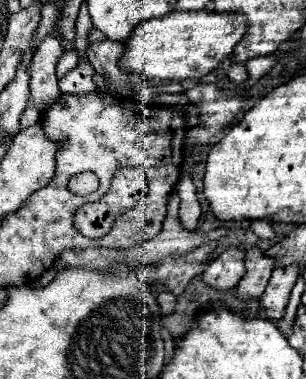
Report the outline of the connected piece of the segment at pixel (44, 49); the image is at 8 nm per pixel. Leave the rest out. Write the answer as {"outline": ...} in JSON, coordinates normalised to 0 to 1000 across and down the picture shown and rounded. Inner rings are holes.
{"outline":[[[147,95],[114,132],[101,169],[101,264],[127,296],[167,280],[167,269],[180,269],[199,248],[186,227],[180,174],[206,142],[212,121],[193,95]]]}

